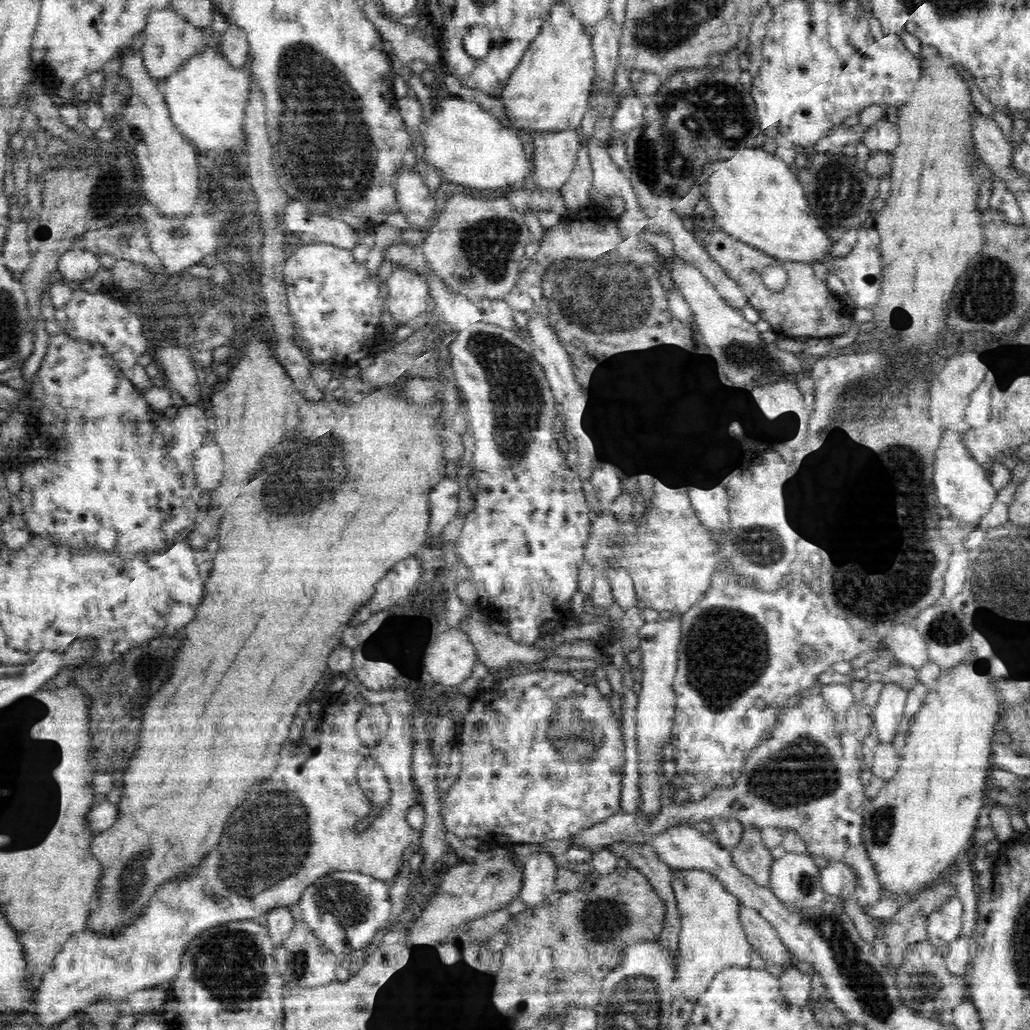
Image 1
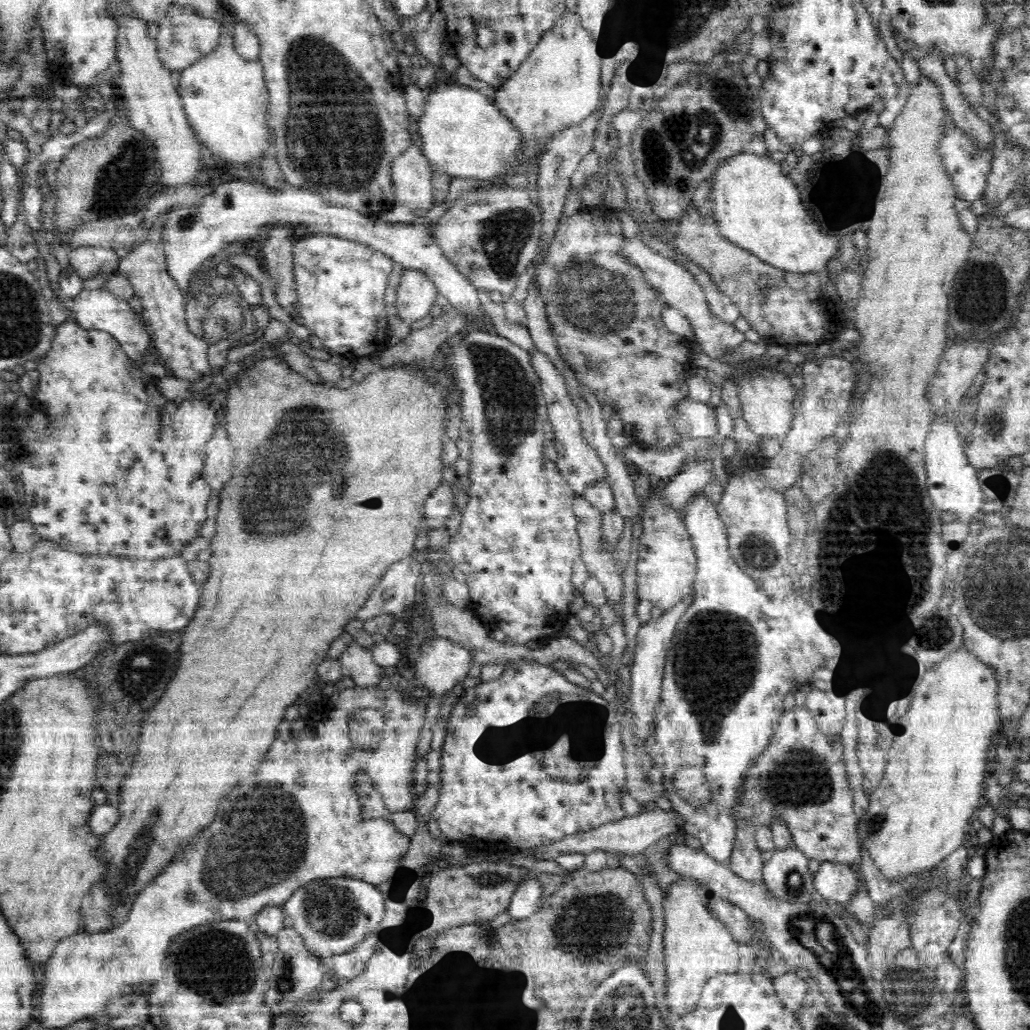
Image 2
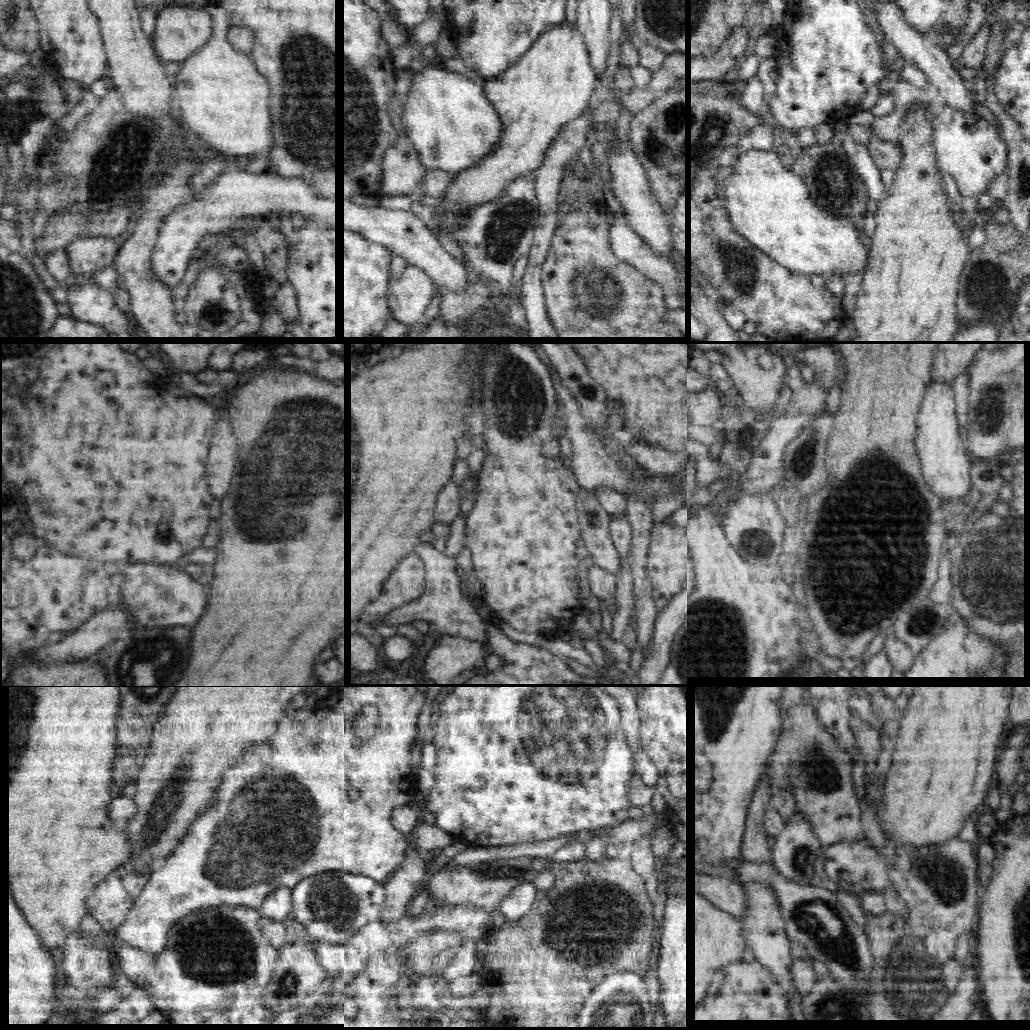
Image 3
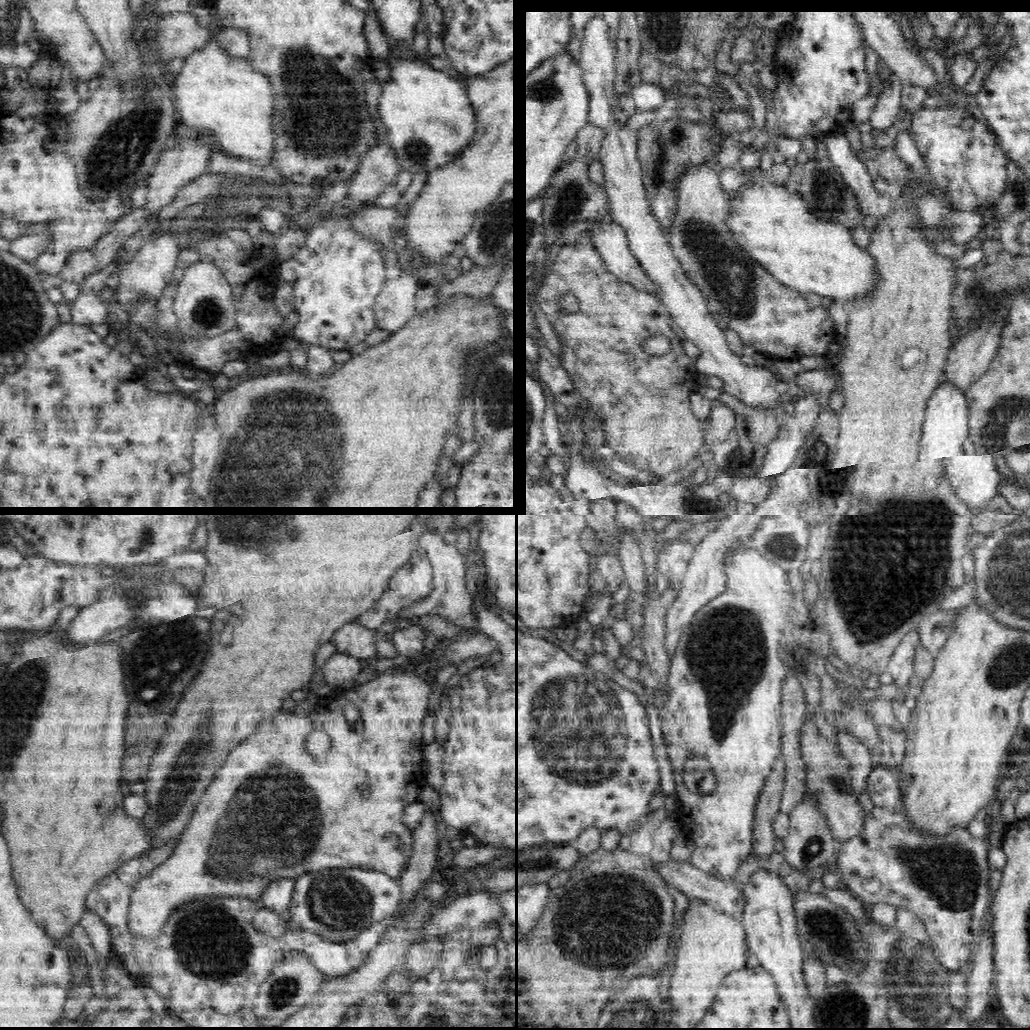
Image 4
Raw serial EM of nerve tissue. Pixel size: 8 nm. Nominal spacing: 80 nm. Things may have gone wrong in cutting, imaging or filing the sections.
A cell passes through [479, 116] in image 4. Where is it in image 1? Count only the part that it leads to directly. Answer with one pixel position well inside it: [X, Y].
[550, 89]

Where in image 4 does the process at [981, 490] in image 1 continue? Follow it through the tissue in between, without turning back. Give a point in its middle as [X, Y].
[973, 474]

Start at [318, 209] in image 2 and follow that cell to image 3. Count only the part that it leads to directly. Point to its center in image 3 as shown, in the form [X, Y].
[236, 196]

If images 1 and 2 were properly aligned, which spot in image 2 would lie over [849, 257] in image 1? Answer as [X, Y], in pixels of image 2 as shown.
[840, 263]

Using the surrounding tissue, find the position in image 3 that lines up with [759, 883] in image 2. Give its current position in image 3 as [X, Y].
[767, 872]

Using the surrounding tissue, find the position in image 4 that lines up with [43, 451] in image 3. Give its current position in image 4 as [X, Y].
[26, 447]

